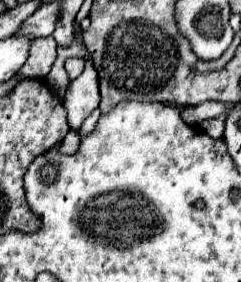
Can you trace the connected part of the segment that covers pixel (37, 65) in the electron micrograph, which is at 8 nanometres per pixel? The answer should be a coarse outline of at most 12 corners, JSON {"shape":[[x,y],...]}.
{"shape":[[53,37],[33,41],[17,75],[43,79],[55,63]]}

